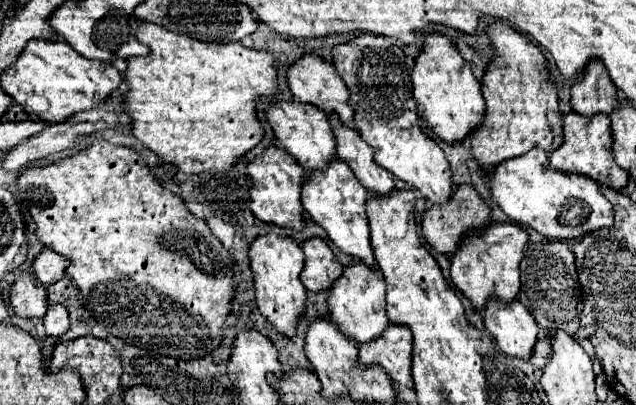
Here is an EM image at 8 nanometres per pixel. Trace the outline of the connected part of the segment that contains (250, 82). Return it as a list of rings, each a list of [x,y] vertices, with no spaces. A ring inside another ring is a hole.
[[[141,23],[137,37],[151,47],[151,53],[129,59],[129,69],[125,71],[125,81],[129,85],[125,109],[133,119],[131,133],[141,143],[185,173],[229,171],[241,157],[259,145],[265,131],[257,117],[257,101],[273,97],[279,91],[275,59],[271,53],[247,49],[241,43],[219,45],[195,41],[153,23]]]

